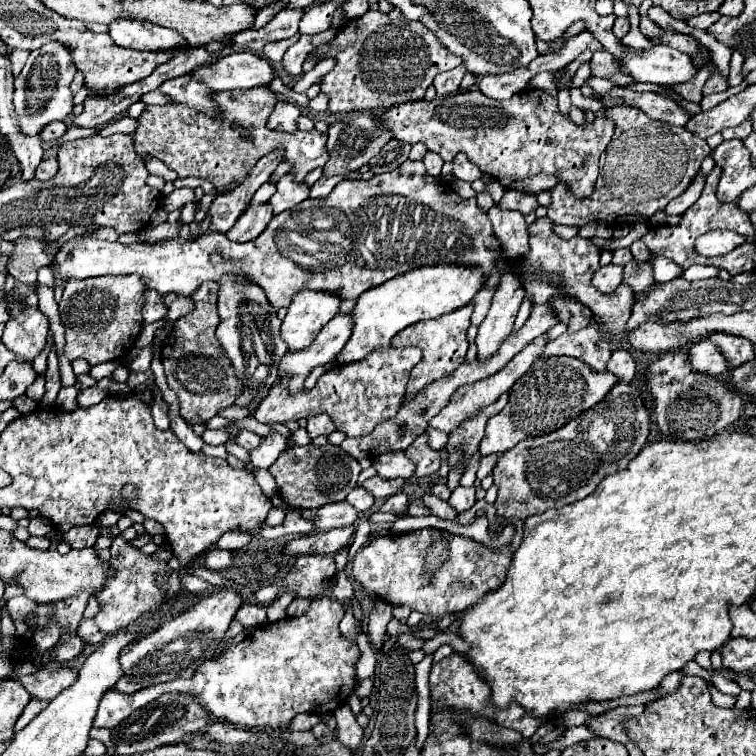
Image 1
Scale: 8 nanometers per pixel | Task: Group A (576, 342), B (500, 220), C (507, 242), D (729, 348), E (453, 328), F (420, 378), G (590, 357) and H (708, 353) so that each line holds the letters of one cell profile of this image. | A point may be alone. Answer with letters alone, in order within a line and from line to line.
A G
B C
D
E F
H

